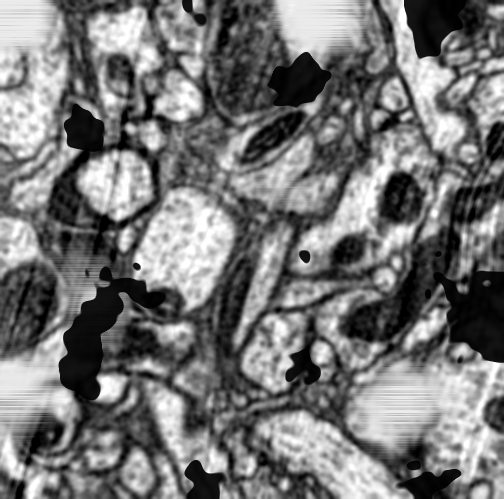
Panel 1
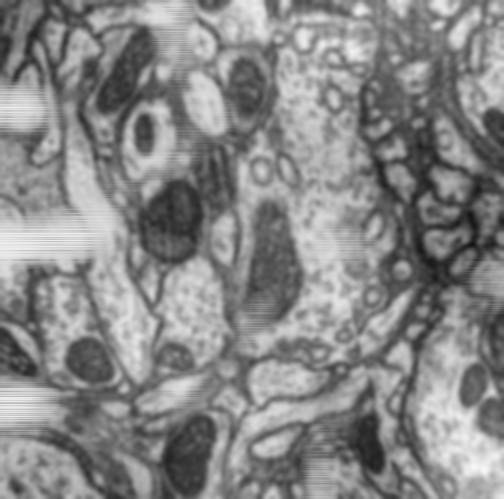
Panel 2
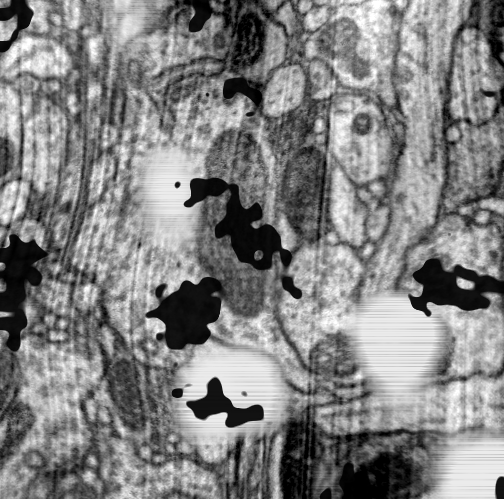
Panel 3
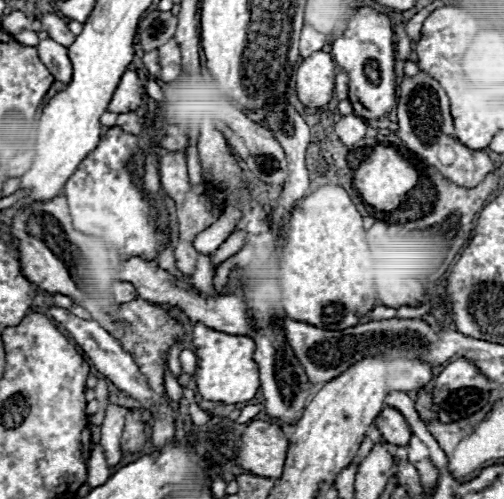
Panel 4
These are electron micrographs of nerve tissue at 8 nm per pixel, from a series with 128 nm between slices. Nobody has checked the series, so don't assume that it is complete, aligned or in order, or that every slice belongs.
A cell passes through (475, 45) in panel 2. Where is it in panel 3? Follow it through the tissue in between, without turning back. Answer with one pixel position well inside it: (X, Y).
(26, 84)

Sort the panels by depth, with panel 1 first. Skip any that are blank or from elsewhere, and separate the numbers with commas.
1, 4, 2, 3

